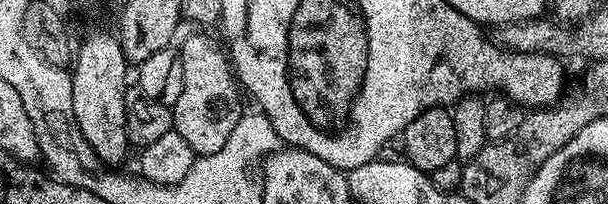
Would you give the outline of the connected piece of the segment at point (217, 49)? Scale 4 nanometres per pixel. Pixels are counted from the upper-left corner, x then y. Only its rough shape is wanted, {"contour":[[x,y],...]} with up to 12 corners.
{"contour":[[178,46],[182,96],[172,129],[197,156],[218,152],[242,113],[225,47]]}

